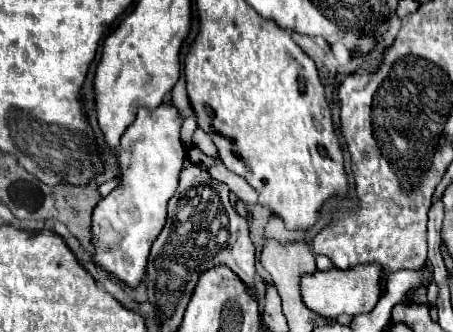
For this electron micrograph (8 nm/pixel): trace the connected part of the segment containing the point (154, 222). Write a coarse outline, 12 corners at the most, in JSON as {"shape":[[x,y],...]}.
{"shape":[[172,103],[140,109],[120,185],[92,213],[94,261],[130,289],[186,159]]}

